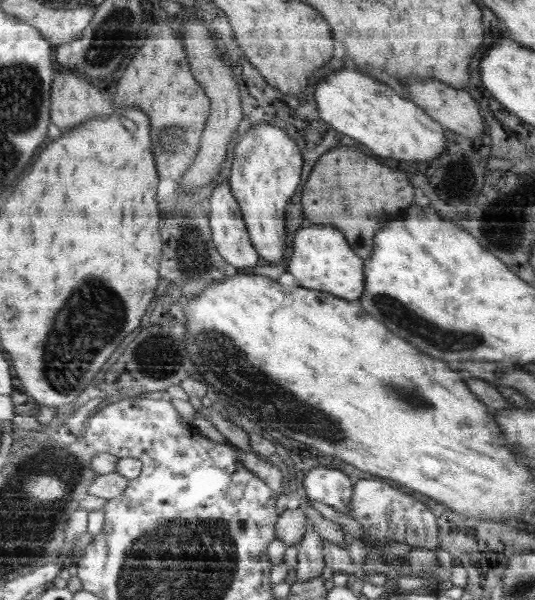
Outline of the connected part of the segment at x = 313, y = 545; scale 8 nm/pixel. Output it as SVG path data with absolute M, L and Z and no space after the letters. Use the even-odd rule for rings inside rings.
M316 531L305 533L299 541L298 562L292 570L291 580L308 581L321 575L322 569L325 567L324 542L323 537Z

